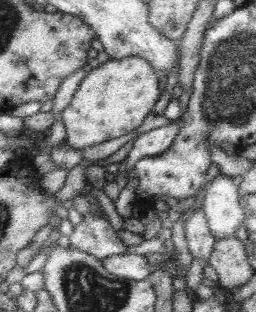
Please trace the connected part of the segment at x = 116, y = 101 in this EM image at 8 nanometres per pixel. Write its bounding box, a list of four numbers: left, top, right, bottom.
[60,57,161,151]

